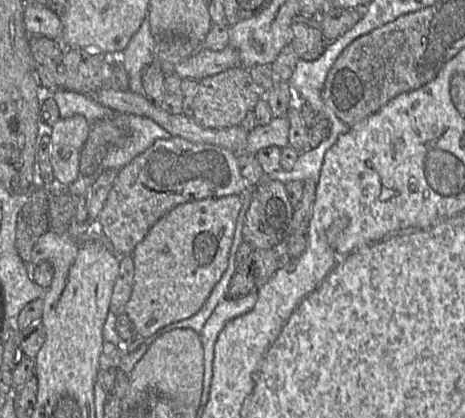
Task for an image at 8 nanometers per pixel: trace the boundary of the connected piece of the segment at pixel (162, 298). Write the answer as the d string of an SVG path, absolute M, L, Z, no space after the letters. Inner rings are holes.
M240 195L206 198L177 205L160 218L132 252L134 280L124 312L134 324L138 336L149 337L159 329L195 315L209 297L228 266L236 220L242 206Z

